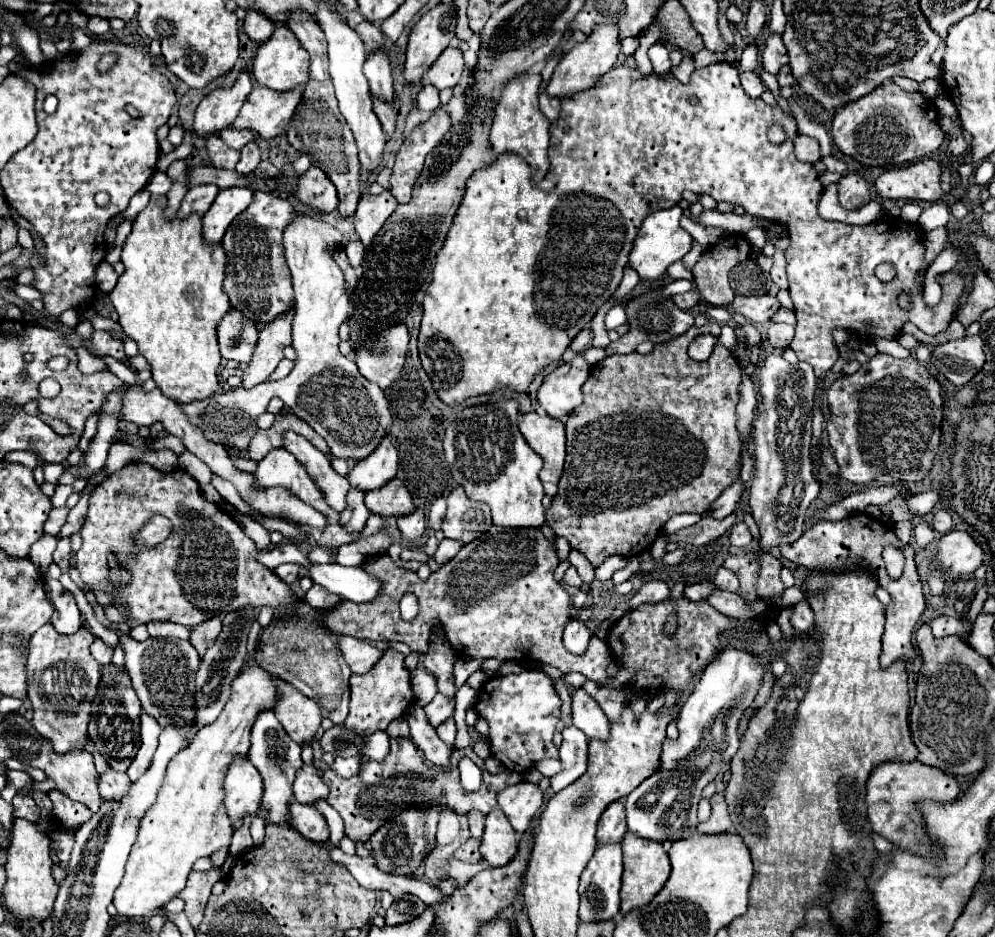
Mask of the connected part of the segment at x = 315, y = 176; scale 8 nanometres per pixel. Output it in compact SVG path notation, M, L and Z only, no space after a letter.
M313 165L307 173L299 177L295 191L303 203L311 205L315 211L321 213L333 211L339 201L335 185L329 181L325 171L321 171L317 165Z

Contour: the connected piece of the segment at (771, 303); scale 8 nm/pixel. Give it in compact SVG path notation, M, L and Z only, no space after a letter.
M763 295L763 297L735 297L731 303L731 309L745 317L749 323L759 325L767 323L771 315L779 309L779 301L775 297Z

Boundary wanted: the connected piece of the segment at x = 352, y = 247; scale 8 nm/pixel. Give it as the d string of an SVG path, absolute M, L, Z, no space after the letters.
M349 241L349 243L347 243L345 253L347 253L349 263L351 263L353 267L359 267L359 265L361 265L363 251L365 251L365 247L363 247L363 243L361 243L361 241Z

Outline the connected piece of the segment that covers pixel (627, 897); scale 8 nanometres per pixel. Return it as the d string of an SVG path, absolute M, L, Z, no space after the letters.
M625 833L623 841L623 885L621 885L621 913L627 915L631 909L641 909L649 905L653 897L665 887L671 865L665 849L655 841L645 841L633 833Z

